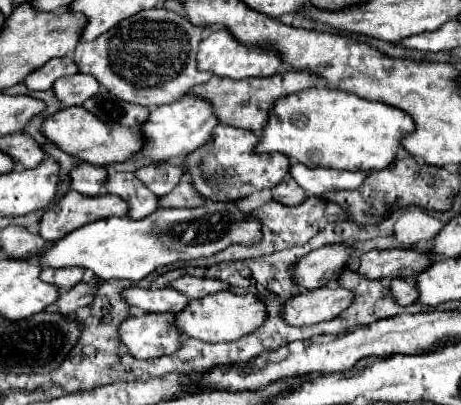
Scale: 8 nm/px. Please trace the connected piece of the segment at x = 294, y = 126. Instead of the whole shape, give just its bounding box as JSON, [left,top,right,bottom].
[257,87,413,169]

